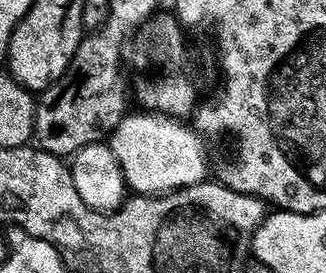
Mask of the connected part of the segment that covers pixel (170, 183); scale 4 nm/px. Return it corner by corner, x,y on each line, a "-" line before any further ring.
132,111
124,116
110,138
114,159
118,159
125,186
133,194
172,193
186,185
197,185
209,176
204,141
191,124
184,125
188,123
152,111
136,112
140,113

